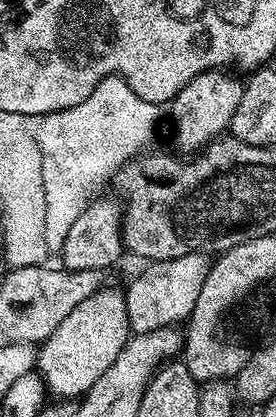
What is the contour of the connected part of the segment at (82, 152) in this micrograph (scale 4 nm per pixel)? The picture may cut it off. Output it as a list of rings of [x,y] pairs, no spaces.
[[[116,75],[104,77],[103,80],[75,107],[67,107],[58,113],[47,113],[38,123],[38,143],[43,163],[43,192],[46,199],[46,223],[44,224],[44,238],[50,254],[60,254],[63,242],[71,232],[75,219],[89,206],[89,202],[98,196],[97,193],[105,184],[116,178],[120,169],[124,169],[127,162],[133,160],[142,151],[150,148],[149,140],[161,121],[162,106],[147,103],[147,99],[139,99],[135,91]]]

